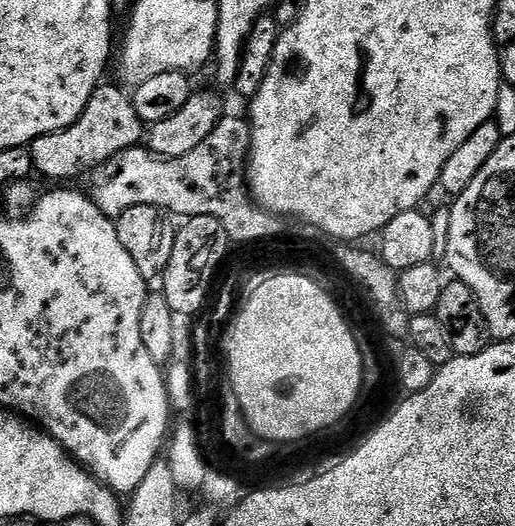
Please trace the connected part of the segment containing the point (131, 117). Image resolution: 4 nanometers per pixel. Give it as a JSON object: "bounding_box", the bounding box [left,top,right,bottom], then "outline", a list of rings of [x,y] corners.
{"bounding_box":[31,85,143,178],"outline":[[[120,85],[117,86],[98,86],[75,124],[31,143],[33,169],[38,175],[41,173],[45,178],[77,178],[96,166],[97,169],[104,167],[117,154],[134,149],[140,138],[142,141],[143,123],[139,112],[135,112],[132,97]]]}

